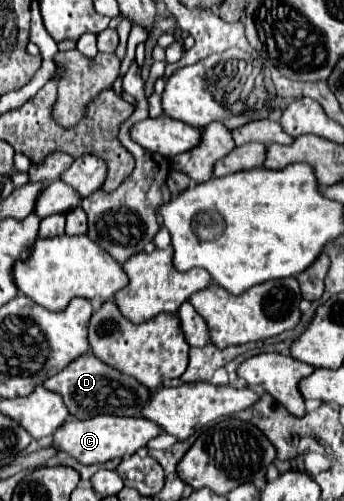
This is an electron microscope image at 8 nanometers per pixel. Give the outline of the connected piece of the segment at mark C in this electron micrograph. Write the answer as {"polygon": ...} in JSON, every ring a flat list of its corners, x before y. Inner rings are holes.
{"polygon":[[97,415,97,417,91,417,87,421,81,421,81,419,71,417,69,421,65,421,53,433,51,447,57,449,57,451,67,453,69,457,77,459,83,465,93,465,93,463,107,463,107,461,117,459,117,457,133,455,139,449,143,449,147,445,147,441,153,439,155,435,159,435,159,433,161,433,159,425,155,425,149,419,141,419,141,417]]}

